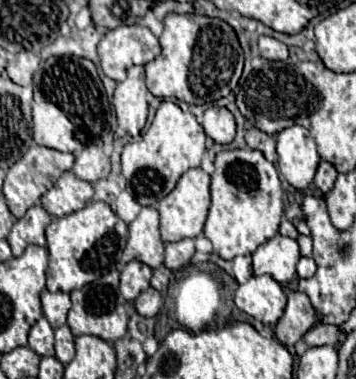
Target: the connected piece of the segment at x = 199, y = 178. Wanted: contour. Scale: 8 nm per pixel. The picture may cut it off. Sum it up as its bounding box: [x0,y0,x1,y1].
[158,169,210,243]

